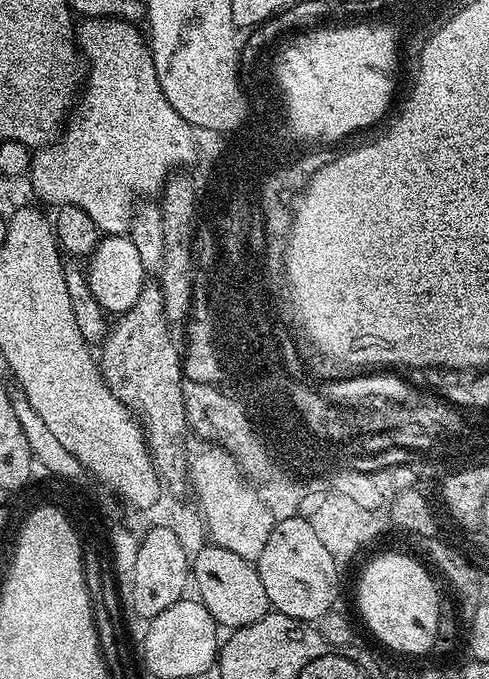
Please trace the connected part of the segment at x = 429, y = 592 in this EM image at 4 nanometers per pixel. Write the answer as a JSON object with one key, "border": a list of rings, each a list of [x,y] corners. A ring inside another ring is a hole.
{"border":[[[384,552],[381,556],[376,556],[364,569],[360,572],[360,585],[356,588],[356,604],[360,607],[360,616],[368,623],[368,628],[385,644],[388,648],[393,648],[396,652],[405,652],[408,656],[420,656],[423,652],[431,653],[435,642],[435,634],[438,633],[439,620],[439,604],[442,597],[442,592],[436,589],[436,584],[432,581],[432,576],[415,560],[412,556],[407,556],[404,552]]]}

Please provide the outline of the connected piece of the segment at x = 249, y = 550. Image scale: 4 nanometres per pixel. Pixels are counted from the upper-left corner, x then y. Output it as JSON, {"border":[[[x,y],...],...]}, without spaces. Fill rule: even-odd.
{"border":[[[217,446],[204,449],[205,452],[191,457],[188,475],[207,535],[211,543],[255,562],[259,560],[262,549],[266,546],[266,538],[270,538],[272,533],[274,521],[270,511],[249,491],[240,466],[231,455]]]}

